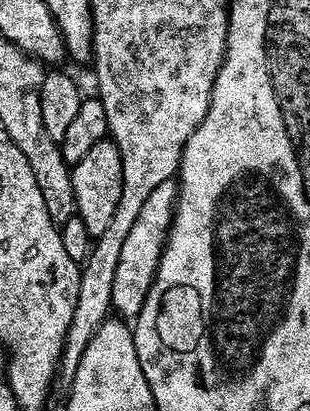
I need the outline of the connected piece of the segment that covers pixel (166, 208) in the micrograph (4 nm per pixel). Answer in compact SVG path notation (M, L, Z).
M175 178L162 181L162 185L158 185L158 189L150 193L150 197L146 197L146 202L142 204L142 209L138 213L138 221L134 221L134 226L126 236L126 242L122 244L122 253L118 256L118 270L114 273L114 293L112 294L112 306L121 320L135 320L146 301L146 293L154 281L164 252L168 230L172 227L177 190L178 183Z

